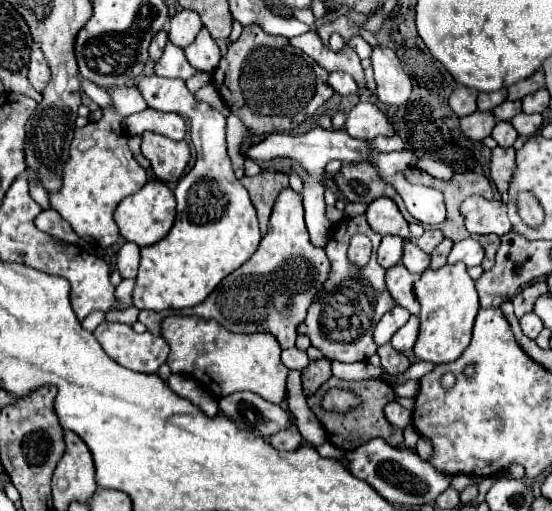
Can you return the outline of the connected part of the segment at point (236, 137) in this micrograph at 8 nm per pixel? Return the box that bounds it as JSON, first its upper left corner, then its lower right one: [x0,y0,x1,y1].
[226,114,251,178]

